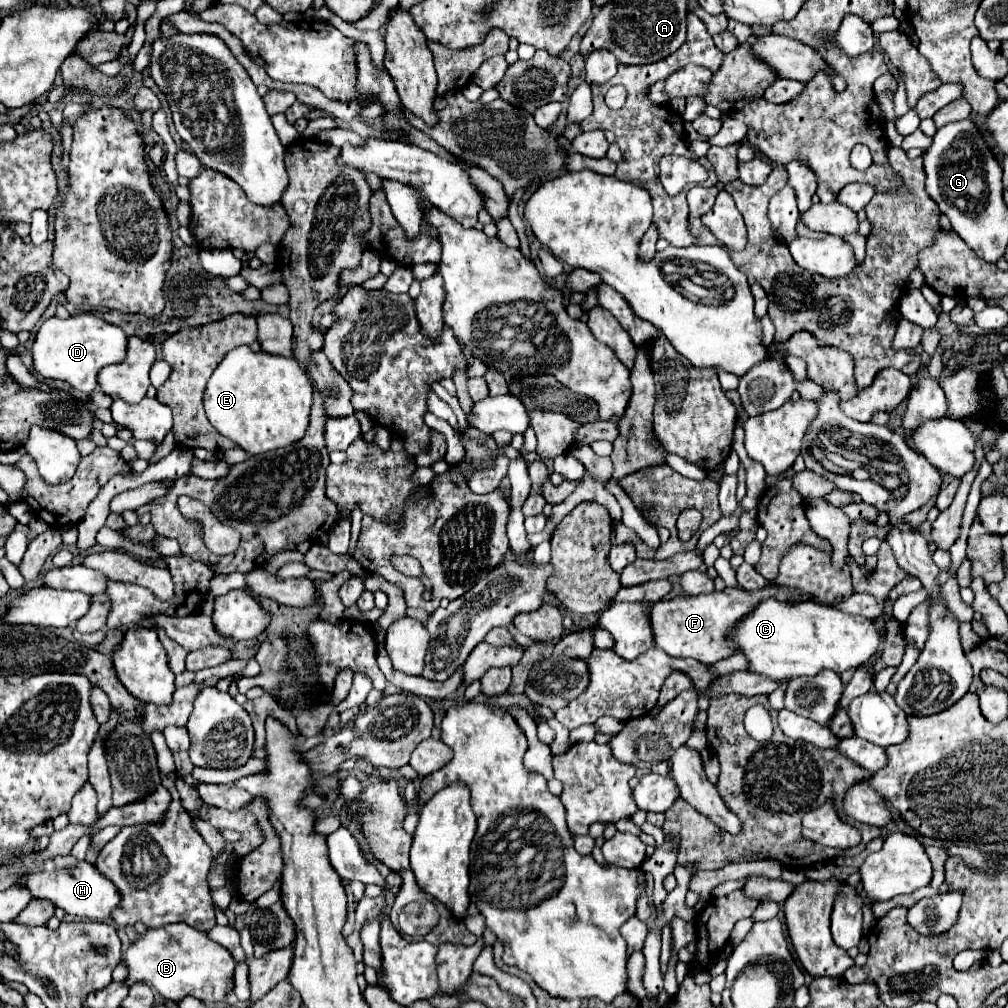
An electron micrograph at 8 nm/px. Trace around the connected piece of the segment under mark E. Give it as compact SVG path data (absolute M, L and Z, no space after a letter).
M248 346L230 350L212 372L204 408L212 426L248 454L288 446L304 436L312 406L312 384L296 358L252 352Z

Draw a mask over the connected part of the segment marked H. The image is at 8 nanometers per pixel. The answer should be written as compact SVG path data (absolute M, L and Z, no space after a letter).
M60 856L48 860L42 870L34 870L30 876L26 876L22 880L22 886L28 886L34 898L48 898L72 916L98 922L108 920L122 902L122 896L116 890L116 886L112 886L112 882L104 878L94 864L80 862L74 856Z

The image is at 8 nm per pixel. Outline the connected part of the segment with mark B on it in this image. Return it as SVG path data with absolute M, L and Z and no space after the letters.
M184 922L168 924L156 930L146 930L136 942L126 950L124 964L128 966L128 984L148 982L164 998L180 1002L184 996L194 996L206 1006L216 1006L234 990L234 968L236 960L224 946L208 938Z

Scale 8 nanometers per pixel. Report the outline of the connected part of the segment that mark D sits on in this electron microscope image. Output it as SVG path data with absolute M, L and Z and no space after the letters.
M76 314L66 320L60 318L50 318L44 320L36 340L32 344L32 374L38 380L60 380L70 384L74 390L80 392L92 392L96 390L96 374L100 368L108 364L116 364L124 360L126 354L126 344L128 336L118 328L94 314Z

